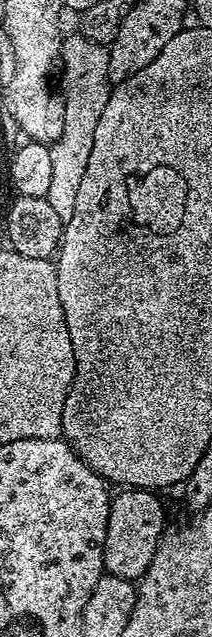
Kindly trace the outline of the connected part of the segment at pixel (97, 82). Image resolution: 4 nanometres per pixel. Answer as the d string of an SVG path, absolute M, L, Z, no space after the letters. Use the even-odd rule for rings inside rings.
M82 34L66 35L61 46L63 91L65 93L65 121L60 140L51 147L51 187L45 200L51 202L55 214L63 221L75 214L75 201L83 174L87 174L87 161L91 158L91 146L95 146L95 126L109 101L109 53L106 45L96 44Z

